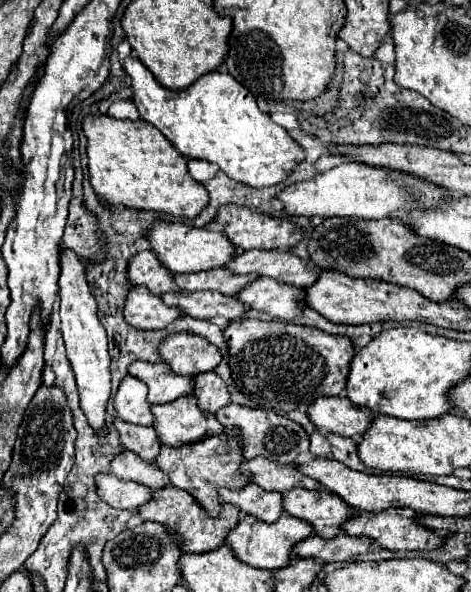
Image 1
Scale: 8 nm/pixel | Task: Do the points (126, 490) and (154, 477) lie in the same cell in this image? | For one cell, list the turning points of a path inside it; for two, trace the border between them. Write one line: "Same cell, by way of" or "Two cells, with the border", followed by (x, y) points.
Two cells, with the border (110, 472), (119, 479), (136, 481), (137, 483), (142, 483), (143, 485), (146, 485), (147, 487), (150, 487), (153, 490)

